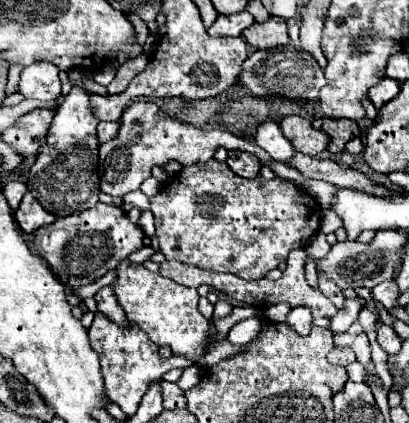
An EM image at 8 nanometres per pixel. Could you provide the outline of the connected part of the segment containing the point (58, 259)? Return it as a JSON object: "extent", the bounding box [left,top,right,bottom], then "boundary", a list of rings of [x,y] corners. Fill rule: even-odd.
{"extent":[33,203,145,289],"boundary":[[[97,203],[93,209],[81,213],[57,217],[51,225],[37,229],[33,235],[35,251],[49,263],[57,279],[69,289],[79,289],[101,279],[107,271],[115,269],[127,255],[141,249],[145,237],[143,229],[131,223],[121,207],[103,203]]]}

